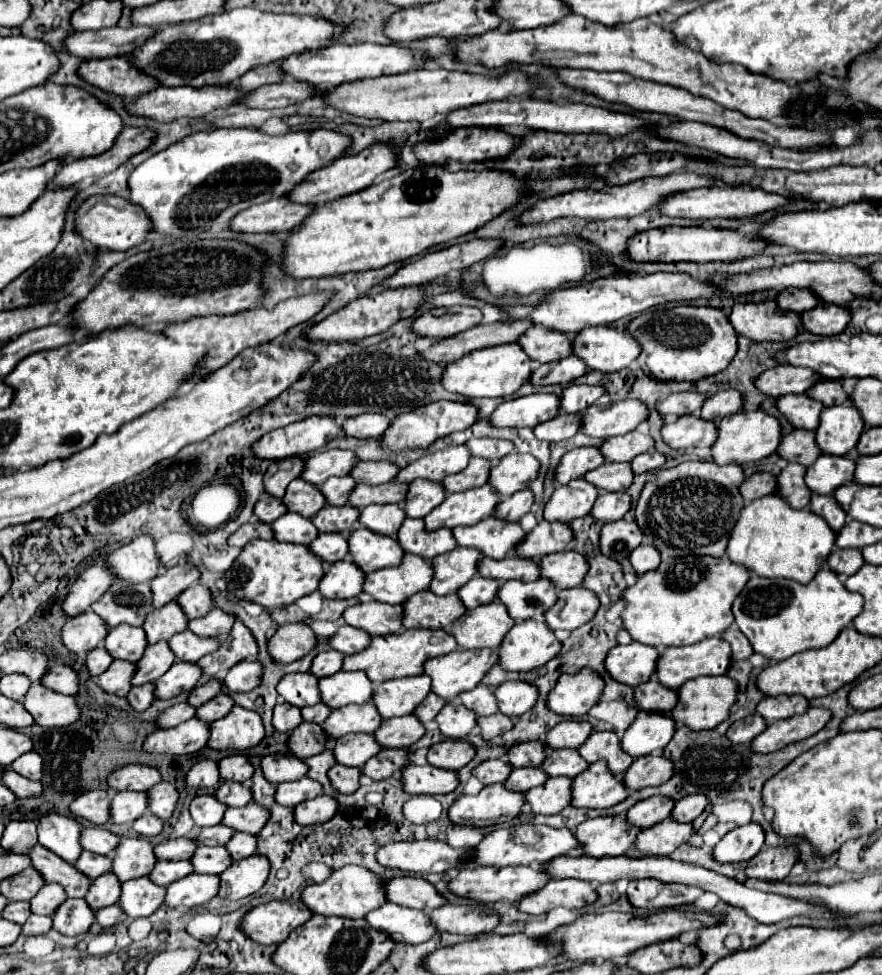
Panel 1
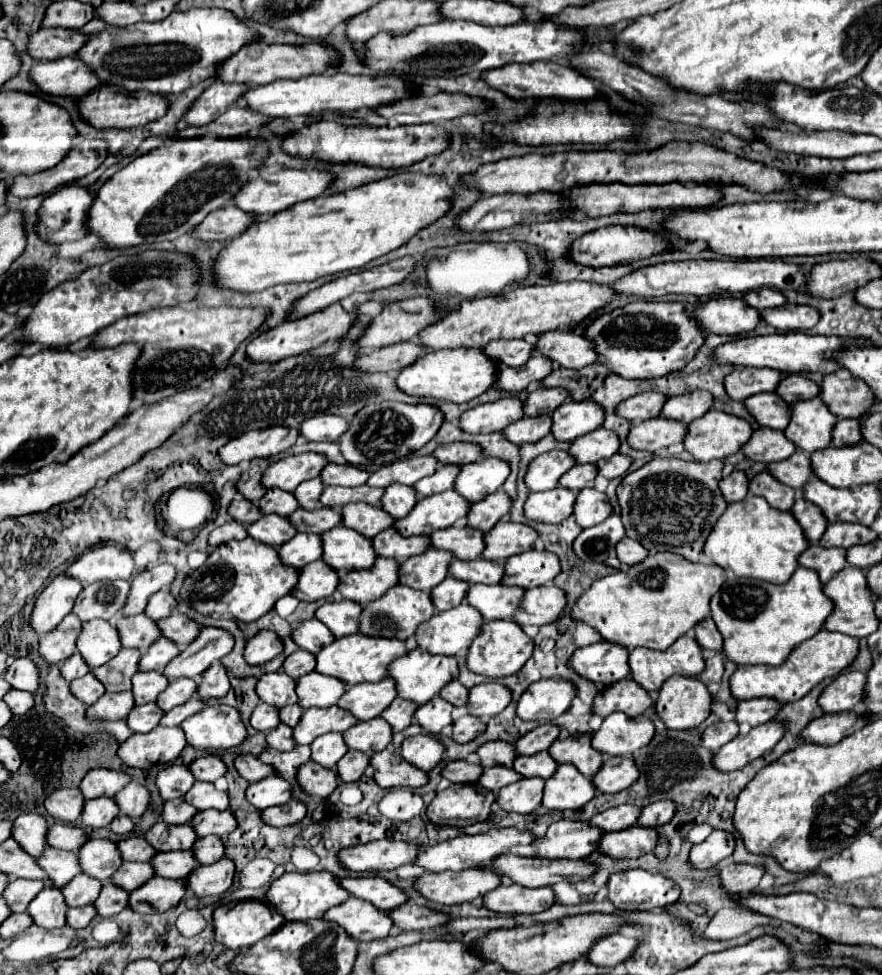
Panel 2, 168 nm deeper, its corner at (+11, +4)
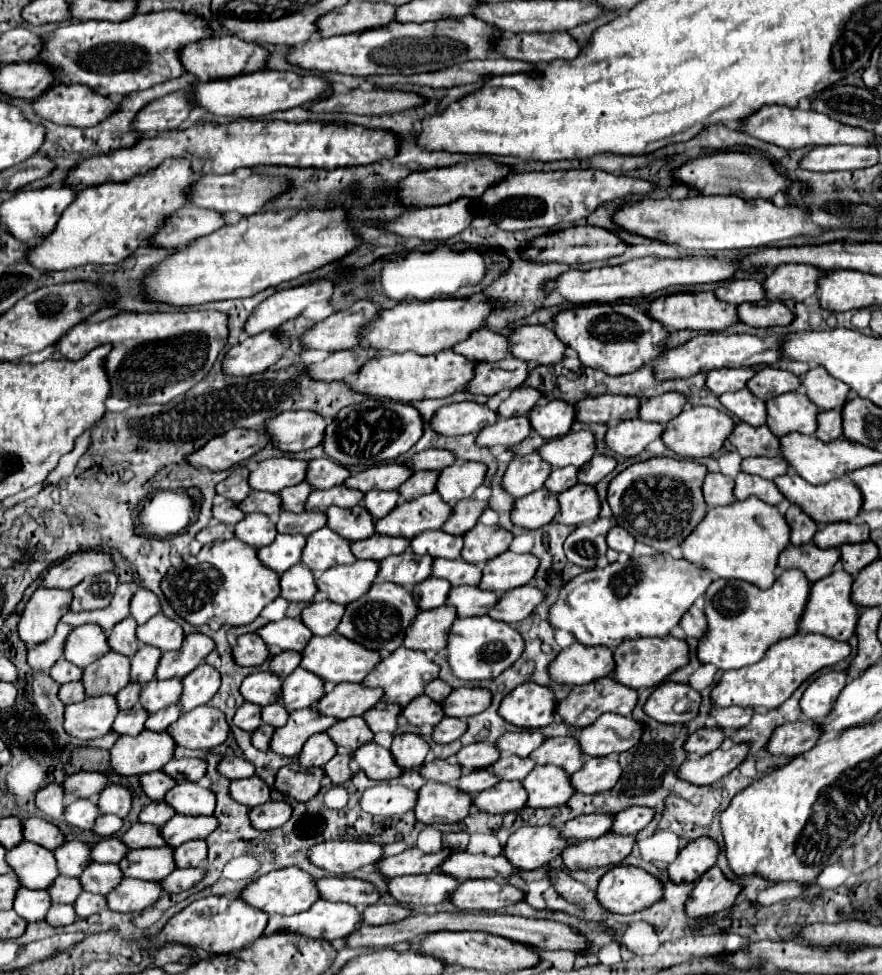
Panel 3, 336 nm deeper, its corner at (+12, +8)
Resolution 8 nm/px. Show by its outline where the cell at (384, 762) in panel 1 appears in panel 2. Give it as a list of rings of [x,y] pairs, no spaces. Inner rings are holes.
[[[347,751],[339,761],[337,761],[337,775],[341,777],[341,781],[345,783],[353,783],[357,779],[361,779],[369,757],[361,751]]]

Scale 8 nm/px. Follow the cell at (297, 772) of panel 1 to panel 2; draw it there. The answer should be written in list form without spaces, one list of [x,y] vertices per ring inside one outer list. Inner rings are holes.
[[[239,755],[239,757],[233,761],[233,765],[235,765],[237,773],[239,773],[245,781],[249,781],[249,783],[261,781],[261,779],[265,779],[267,775],[273,773],[273,769],[269,769],[269,765],[257,761],[257,757],[253,757],[253,755]]]

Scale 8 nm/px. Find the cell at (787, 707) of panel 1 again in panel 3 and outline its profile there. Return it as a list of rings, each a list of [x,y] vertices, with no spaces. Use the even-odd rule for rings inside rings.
[[[734,705],[734,707],[724,707],[724,709],[720,709],[720,707],[712,709],[712,717],[716,719],[718,727],[722,727],[722,729],[726,729],[726,727],[740,729],[740,727],[748,725],[752,715],[754,715],[752,707],[736,707]]]

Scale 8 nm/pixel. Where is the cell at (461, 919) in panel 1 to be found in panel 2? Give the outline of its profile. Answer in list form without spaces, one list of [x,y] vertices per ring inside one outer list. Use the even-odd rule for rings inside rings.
[[[405,903],[397,909],[389,911],[389,917],[393,921],[393,925],[399,931],[425,931],[425,929],[435,929],[441,927],[445,923],[445,919],[449,919],[443,913],[431,911],[427,907],[419,907],[415,903]]]

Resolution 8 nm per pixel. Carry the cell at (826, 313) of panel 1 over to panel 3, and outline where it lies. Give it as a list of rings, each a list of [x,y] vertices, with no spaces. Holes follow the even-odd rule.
[[[758,301],[752,305],[740,305],[738,317],[752,327],[784,327],[792,323],[792,311],[782,301]]]

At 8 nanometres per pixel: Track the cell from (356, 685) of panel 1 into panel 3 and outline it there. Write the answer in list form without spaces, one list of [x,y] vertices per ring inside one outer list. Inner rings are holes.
[[[296,667],[294,673],[284,679],[280,699],[288,711],[296,711],[304,707],[314,707],[324,693],[324,679]]]

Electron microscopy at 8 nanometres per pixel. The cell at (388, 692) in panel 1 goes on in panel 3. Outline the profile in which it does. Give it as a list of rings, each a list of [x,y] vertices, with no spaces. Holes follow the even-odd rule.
[[[340,683],[318,701],[316,709],[336,719],[348,719],[366,713],[376,703],[380,703],[382,697],[382,689],[368,689],[360,683]]]

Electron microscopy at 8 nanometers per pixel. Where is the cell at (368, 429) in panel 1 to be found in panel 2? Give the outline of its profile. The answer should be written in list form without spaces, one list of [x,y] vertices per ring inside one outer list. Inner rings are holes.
[[[317,415],[301,423],[299,435],[303,435],[307,441],[331,441],[335,443],[341,433],[349,427],[349,423],[343,417],[333,415]]]

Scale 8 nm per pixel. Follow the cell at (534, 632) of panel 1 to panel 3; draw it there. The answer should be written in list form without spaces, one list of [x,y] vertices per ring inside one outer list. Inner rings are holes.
[[[488,615],[456,619],[450,629],[446,651],[448,651],[448,663],[456,677],[464,681],[482,681],[482,679],[498,677],[502,671],[512,667],[514,661],[524,651],[524,639],[512,625],[504,621],[496,621]]]

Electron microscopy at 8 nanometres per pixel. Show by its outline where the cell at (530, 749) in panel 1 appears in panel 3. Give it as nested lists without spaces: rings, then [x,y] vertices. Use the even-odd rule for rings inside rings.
[[[478,741],[478,743],[462,747],[460,753],[456,755],[456,759],[458,759],[458,765],[462,767],[462,771],[470,773],[476,769],[492,767],[500,759],[500,751],[496,751],[496,745]]]

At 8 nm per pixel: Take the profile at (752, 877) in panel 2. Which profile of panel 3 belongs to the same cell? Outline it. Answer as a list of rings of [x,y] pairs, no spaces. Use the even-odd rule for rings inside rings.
[[[714,865],[696,881],[692,895],[686,901],[686,913],[692,917],[704,917],[730,909],[738,895],[740,883],[728,881],[724,873],[720,873],[720,867]]]

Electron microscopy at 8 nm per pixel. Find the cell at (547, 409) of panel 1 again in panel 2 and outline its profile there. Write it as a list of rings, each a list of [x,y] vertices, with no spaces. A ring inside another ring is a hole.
[[[503,397],[493,403],[473,407],[461,415],[461,429],[465,433],[495,433],[523,417],[521,401],[517,397]]]

